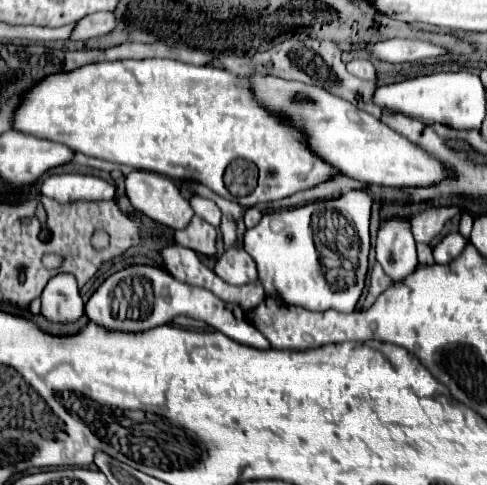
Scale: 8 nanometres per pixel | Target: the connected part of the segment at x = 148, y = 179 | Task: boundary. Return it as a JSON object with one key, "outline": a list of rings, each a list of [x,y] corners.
{"outline":[[[136,170],[136,172],[128,174],[126,176],[126,196],[130,198],[132,206],[140,214],[144,214],[144,216],[152,218],[154,222],[164,224],[164,226],[168,226],[172,230],[180,230],[180,228],[188,226],[188,222],[194,216],[188,200],[180,194],[180,184],[176,180],[172,180],[172,178],[164,178],[164,176],[154,174],[154,172],[144,172],[144,170],[138,172]]]}

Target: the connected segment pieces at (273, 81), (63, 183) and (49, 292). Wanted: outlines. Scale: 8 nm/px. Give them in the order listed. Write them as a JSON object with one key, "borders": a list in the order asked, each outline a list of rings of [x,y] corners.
{"borders":[[[[254,74],[250,80],[254,84],[256,98],[260,98],[260,102],[268,106],[268,110],[272,108],[272,112],[288,114],[292,122],[296,122],[296,126],[300,126],[300,130],[308,134],[312,150],[316,150],[320,158],[332,162],[332,166],[336,166],[350,178],[356,178],[370,186],[386,188],[424,188],[452,178],[452,170],[436,156],[406,140],[402,134],[394,132],[378,118],[372,118],[372,114],[362,112],[342,98],[334,98],[318,86],[258,74]]],[[[58,174],[48,176],[42,182],[40,192],[60,204],[70,204],[78,200],[98,202],[98,200],[112,200],[114,186],[96,176],[84,174]]],[[[72,274],[54,276],[46,284],[40,300],[40,314],[56,324],[74,324],[84,314],[84,302]]]]}

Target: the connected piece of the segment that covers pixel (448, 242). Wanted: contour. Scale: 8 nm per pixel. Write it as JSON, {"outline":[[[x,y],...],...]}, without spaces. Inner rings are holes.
{"outline":[[[450,232],[436,248],[434,248],[434,260],[436,264],[448,264],[454,258],[460,256],[460,252],[466,248],[468,240],[460,232]]]}

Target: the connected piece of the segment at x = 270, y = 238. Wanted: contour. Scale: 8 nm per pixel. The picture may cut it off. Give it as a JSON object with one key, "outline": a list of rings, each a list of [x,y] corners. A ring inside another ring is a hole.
{"outline":[[[356,190],[336,200],[312,202],[294,210],[264,214],[262,220],[244,234],[244,250],[256,262],[260,284],[264,288],[272,288],[276,296],[280,296],[282,302],[288,306],[300,306],[314,312],[326,310],[354,312],[368,270],[370,208],[372,208],[370,196],[366,192]]]}

